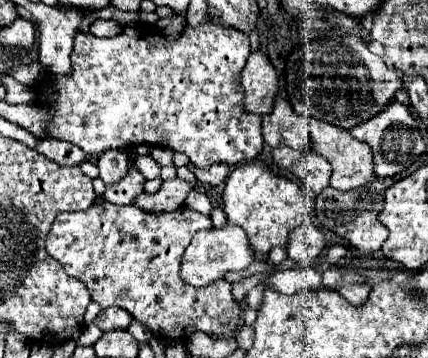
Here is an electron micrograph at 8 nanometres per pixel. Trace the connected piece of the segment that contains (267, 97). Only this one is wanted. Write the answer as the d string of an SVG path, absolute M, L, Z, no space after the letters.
M260 50L252 52L240 78L244 88L242 108L258 116L270 114L274 106L274 98L278 94L278 74L272 68L270 60Z

